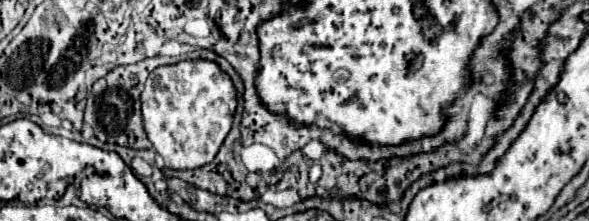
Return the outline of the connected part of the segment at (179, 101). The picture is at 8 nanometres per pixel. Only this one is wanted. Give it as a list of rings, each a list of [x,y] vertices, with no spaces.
[[[206,59],[156,67],[142,91],[146,135],[168,169],[198,169],[210,163],[224,143],[236,113],[236,87],[218,63]]]

